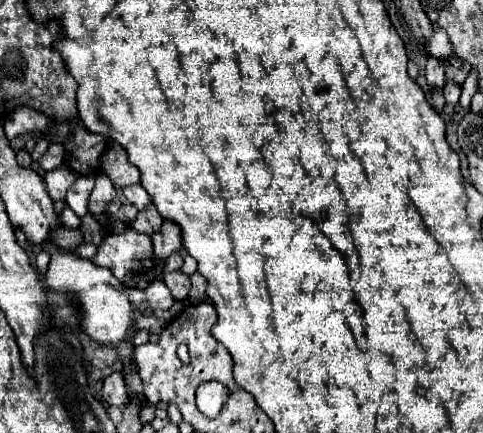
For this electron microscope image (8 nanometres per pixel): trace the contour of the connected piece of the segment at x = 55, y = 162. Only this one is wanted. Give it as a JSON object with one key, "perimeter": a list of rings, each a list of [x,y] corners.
{"perimeter":[[[52,143],[52,145],[48,147],[48,151],[40,157],[40,167],[42,167],[44,171],[52,171],[52,169],[64,165],[64,159],[66,159],[66,149],[64,149],[64,145],[62,145],[62,143]]]}

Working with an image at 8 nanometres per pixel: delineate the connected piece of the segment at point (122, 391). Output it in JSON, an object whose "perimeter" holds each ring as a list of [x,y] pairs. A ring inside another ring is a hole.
{"perimeter":[[[120,371],[108,375],[104,379],[104,387],[102,387],[102,399],[108,405],[126,405],[128,403],[128,393],[124,387],[124,377],[120,375]]]}

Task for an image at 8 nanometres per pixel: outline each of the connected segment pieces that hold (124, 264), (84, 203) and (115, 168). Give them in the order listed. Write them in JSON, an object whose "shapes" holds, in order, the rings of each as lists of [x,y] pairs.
{"shapes":[[[[128,227],[124,233],[110,233],[100,245],[92,261],[100,267],[108,267],[118,279],[128,271],[138,275],[148,273],[154,267],[152,243],[148,235]]],[[[82,175],[76,179],[76,183],[68,189],[68,195],[66,195],[66,203],[72,211],[78,213],[78,217],[86,215],[86,207],[88,207],[89,196],[92,191],[92,187],[95,185],[97,175]]],[[[110,143],[102,155],[100,171],[112,179],[118,187],[128,187],[134,183],[140,183],[140,171],[128,161],[126,151],[118,143]]]]}

